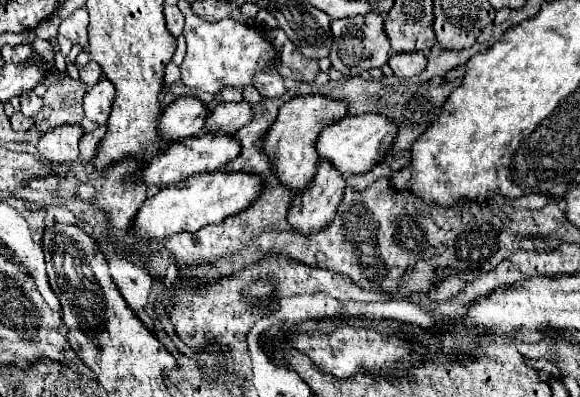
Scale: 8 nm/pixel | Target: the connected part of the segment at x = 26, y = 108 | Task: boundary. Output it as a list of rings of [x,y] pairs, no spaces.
[[[24,92],[20,98],[22,98],[22,108],[20,108],[20,112],[22,112],[24,116],[36,116],[36,112],[42,108],[42,98],[36,96],[34,92]]]

